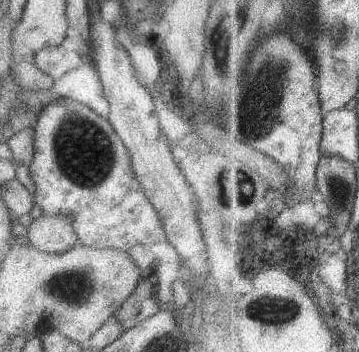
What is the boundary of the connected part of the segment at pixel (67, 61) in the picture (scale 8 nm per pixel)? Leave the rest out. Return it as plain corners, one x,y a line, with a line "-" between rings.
63,45
45,47
33,55
34,65
54,80
78,67
82,62
82,57

